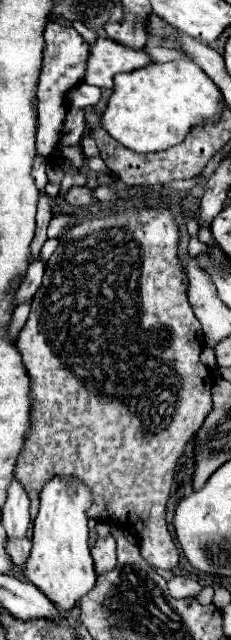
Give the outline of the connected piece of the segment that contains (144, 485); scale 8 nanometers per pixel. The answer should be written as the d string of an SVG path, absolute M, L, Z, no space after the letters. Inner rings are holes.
M164 208L160 210L134 210L134 212L118 212L110 216L90 216L82 220L80 224L72 226L60 236L60 244L56 252L46 262L46 276L42 280L42 286L34 294L32 310L28 316L28 322L20 330L20 336L16 340L16 346L22 354L22 362L30 374L30 386L32 386L32 434L26 440L26 446L18 458L16 464L16 478L24 486L30 498L30 516L34 518L38 512L38 492L42 484L56 474L76 476L80 480L86 480L86 484L92 486L94 492L94 508L90 508L88 518L94 520L108 520L108 522L120 522L120 526L126 526L126 532L132 532L138 540L138 548L142 558L152 568L172 570L178 566L178 550L172 542L172 536L166 528L164 510L170 496L170 488L174 482L174 472L180 456L186 450L186 444L192 440L196 430L202 426L206 414L212 408L212 386L214 386L214 374L200 362L200 350L202 342L202 324L194 316L194 310L186 298L184 288L184 276L178 266L176 258L178 248L178 226L172 220L172 214Z

